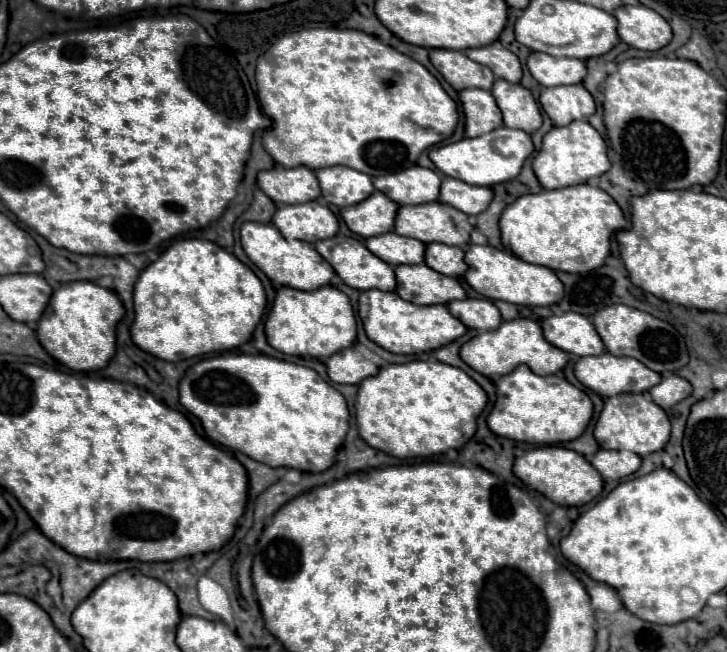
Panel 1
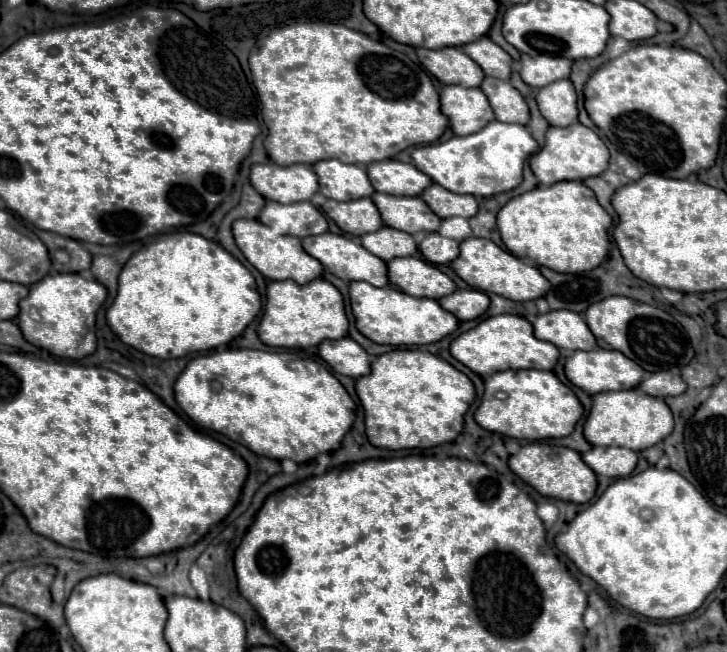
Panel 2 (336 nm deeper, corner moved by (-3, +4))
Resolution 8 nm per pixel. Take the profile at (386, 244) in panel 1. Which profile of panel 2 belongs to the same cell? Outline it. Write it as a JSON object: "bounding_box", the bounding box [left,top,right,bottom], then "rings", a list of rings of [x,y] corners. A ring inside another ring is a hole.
{"bounding_box":[360,227,418,261],"rings":[[[382,227],[374,233],[366,233],[360,237],[360,243],[364,249],[380,257],[382,261],[390,261],[394,257],[408,257],[414,255],[418,245],[412,235],[392,229],[392,227]]]}

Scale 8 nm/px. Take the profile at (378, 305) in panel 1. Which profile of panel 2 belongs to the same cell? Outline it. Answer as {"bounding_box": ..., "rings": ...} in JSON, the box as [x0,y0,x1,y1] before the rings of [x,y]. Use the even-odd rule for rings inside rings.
{"bounding_box":[350,281,458,345],"rings":[[[364,281],[350,283],[350,305],[356,317],[356,329],[374,343],[428,345],[444,339],[458,327],[458,319],[446,313],[434,299],[412,297],[392,287],[374,287]]]}

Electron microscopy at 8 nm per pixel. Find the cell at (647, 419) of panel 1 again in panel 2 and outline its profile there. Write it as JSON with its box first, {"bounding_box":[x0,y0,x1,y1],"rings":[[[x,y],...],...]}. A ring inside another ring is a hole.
{"bounding_box":[584,389,674,451],"rings":[[[638,389],[598,393],[592,397],[592,401],[592,409],[588,413],[588,419],[584,421],[584,437],[590,445],[614,445],[628,447],[632,451],[644,451],[666,439],[674,429],[672,411],[664,403],[664,399],[650,397],[646,393],[640,393]]]}

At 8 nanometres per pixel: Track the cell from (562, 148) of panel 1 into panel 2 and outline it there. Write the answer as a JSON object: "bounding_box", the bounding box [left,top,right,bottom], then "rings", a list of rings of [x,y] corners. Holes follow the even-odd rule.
{"bounding_box":[530,123,608,185],"rings":[[[572,123],[568,127],[550,127],[546,131],[546,145],[530,157],[530,169],[540,181],[540,185],[554,185],[558,181],[584,181],[596,177],[608,167],[608,149],[604,141],[582,123]]]}

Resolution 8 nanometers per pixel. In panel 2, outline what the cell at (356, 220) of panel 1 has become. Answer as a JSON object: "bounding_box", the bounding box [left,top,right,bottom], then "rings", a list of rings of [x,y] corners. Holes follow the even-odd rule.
{"bounding_box":[322,197,384,237],"rings":[[[362,197],[362,199],[356,199],[356,201],[346,201],[346,203],[326,199],[326,203],[322,205],[322,211],[344,233],[350,233],[354,237],[378,231],[384,225],[378,209],[376,209],[376,205],[372,203],[370,197]]]}

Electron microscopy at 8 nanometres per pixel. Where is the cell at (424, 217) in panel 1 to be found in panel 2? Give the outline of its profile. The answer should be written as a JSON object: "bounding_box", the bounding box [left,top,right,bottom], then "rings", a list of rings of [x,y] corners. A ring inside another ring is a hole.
{"bounding_box":[372,193,440,233],"rings":[[[386,193],[372,195],[384,225],[402,229],[404,233],[434,233],[440,227],[440,217],[420,197],[396,197]]]}

